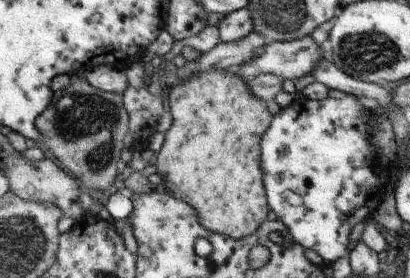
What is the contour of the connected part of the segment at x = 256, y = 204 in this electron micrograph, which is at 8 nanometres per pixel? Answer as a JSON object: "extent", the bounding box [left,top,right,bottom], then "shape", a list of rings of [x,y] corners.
{"extent":[153,67,272,239],"shape":[[[214,67],[198,71],[180,84],[170,86],[170,127],[163,133],[164,140],[153,162],[156,173],[164,181],[159,189],[172,192],[176,198],[188,202],[204,228],[225,237],[239,239],[253,233],[268,216],[263,182],[260,182],[258,140],[270,124],[272,115],[262,99],[254,98],[241,76],[229,70]]]}

